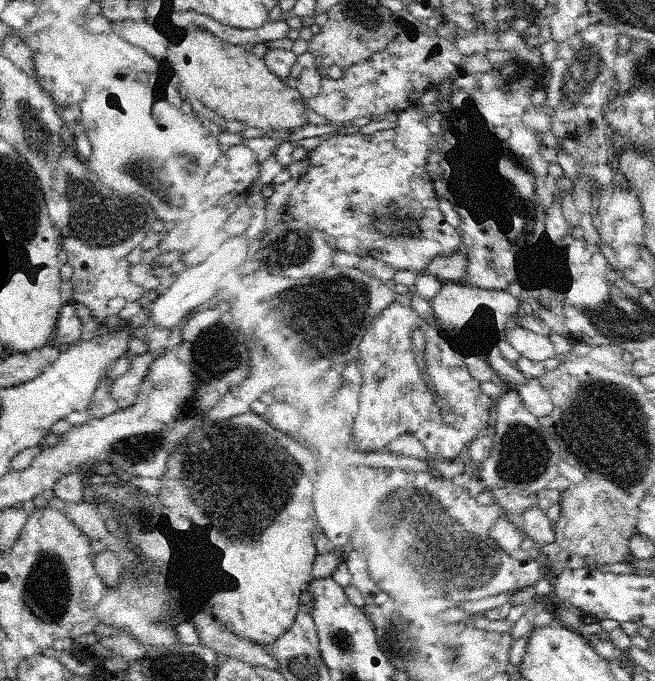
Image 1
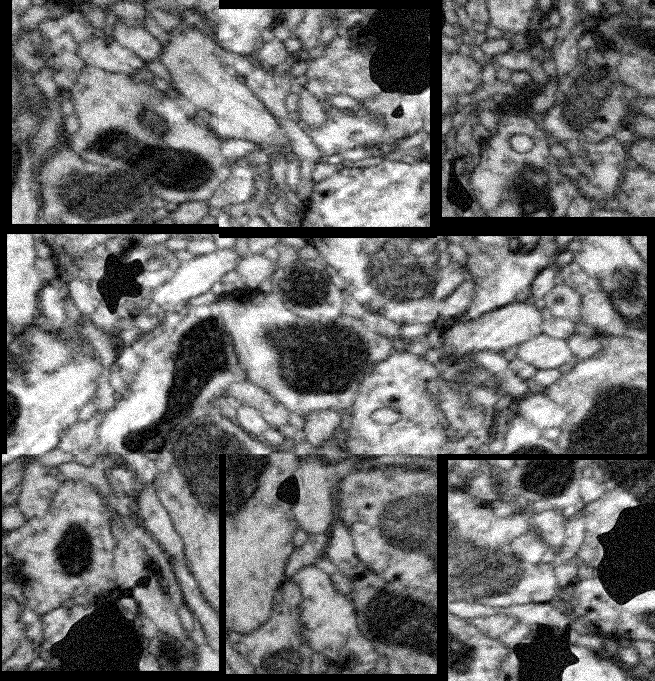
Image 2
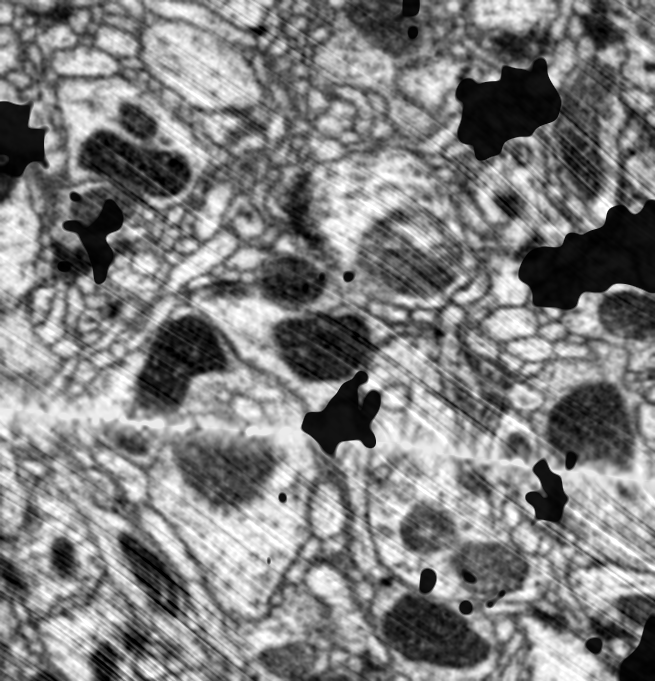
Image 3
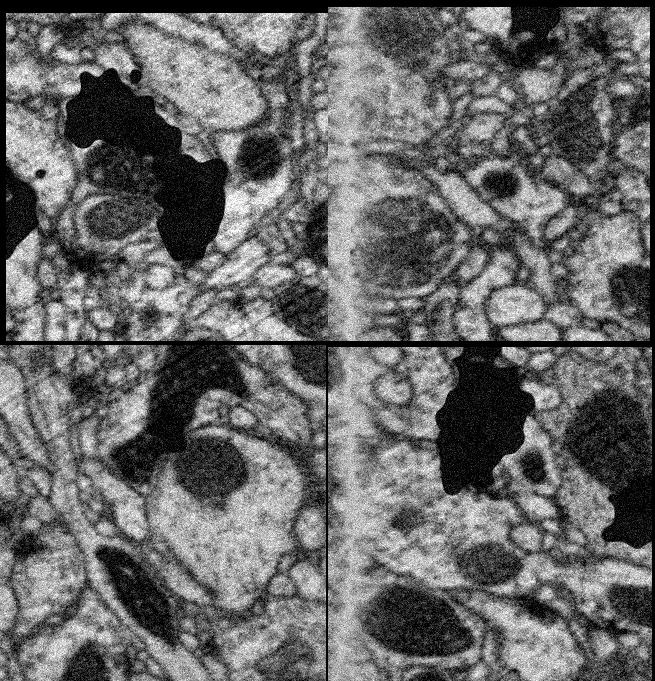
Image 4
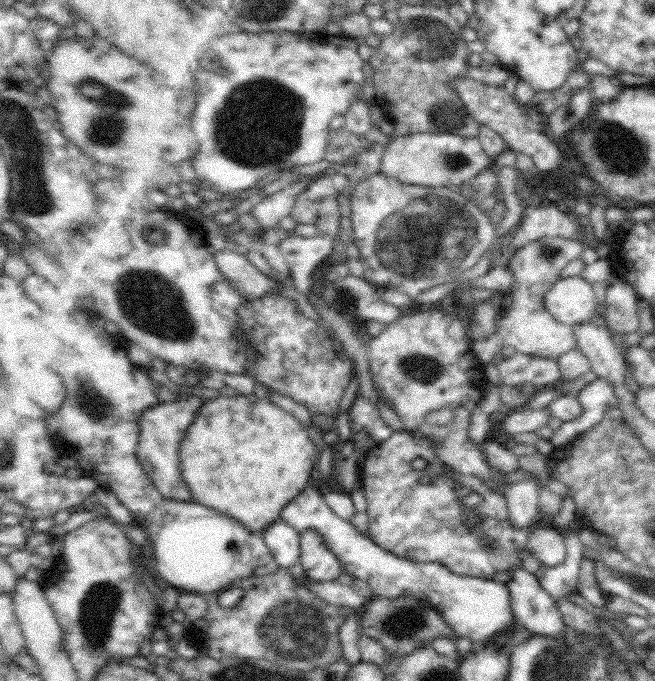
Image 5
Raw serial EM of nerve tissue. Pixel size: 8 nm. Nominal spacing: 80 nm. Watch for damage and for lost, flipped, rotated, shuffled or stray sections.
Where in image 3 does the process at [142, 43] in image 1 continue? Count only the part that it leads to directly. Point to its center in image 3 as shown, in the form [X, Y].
[115, 42]

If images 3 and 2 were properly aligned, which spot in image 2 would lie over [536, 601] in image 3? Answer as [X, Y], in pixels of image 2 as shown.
[534, 607]

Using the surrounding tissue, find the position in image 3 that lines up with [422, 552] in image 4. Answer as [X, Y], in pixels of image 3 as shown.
[437, 562]

